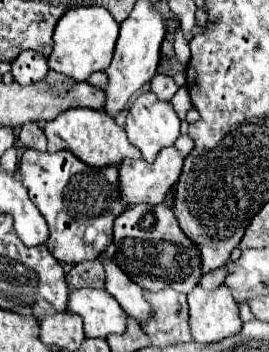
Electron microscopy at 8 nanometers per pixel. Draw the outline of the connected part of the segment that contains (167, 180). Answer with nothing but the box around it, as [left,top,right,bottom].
[118,146,184,208]

